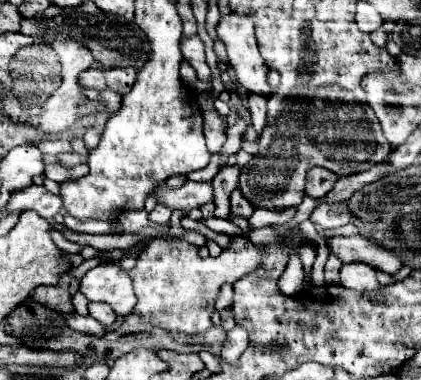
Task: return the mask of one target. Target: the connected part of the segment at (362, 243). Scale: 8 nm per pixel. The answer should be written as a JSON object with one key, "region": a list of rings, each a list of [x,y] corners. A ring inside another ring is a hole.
{"region":[[[333,236],[327,244],[343,262],[363,262],[387,274],[395,274],[403,266],[399,254],[365,236]]]}

